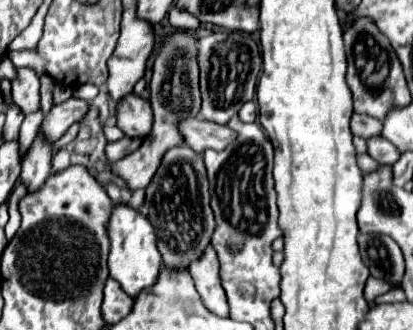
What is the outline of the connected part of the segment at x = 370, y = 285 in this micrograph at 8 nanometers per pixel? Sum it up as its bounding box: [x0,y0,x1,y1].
[365,280,395,302]

